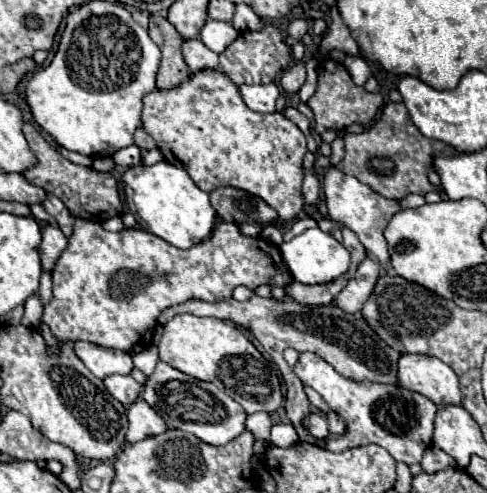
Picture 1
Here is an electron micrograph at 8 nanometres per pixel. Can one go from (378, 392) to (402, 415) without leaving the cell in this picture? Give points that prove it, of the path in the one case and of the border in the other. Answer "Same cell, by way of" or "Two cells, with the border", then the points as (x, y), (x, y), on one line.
Same cell, by way of (394, 400)

